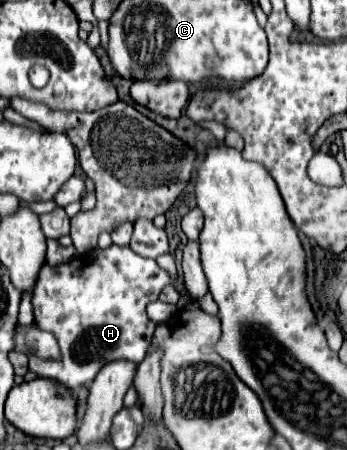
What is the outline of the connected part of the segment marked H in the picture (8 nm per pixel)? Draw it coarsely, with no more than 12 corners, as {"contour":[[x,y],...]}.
{"contour":[[130,247],[40,269],[34,321],[62,361],[30,371],[90,385],[114,359],[140,363],[166,285]]}

